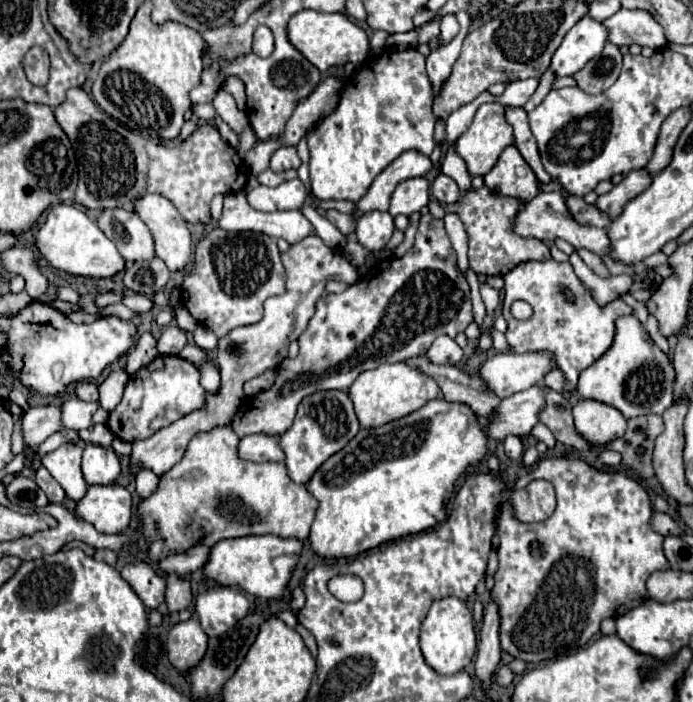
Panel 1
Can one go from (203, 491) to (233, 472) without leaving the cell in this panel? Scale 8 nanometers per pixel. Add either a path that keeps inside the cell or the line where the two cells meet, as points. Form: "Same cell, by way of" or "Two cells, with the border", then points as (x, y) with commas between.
Same cell, by way of (216, 474)

